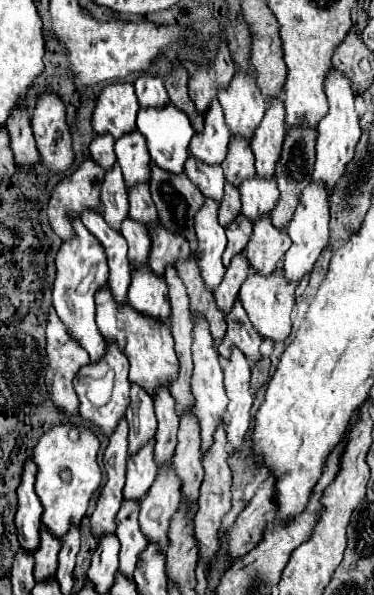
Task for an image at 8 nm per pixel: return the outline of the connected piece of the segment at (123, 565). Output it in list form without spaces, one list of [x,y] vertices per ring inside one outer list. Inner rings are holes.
[[[123,501],[115,521],[117,521],[117,539],[121,543],[119,553],[119,571],[125,577],[133,577],[135,565],[139,561],[139,555],[147,547],[147,539],[143,537],[139,523],[137,523],[139,503],[137,501]]]

